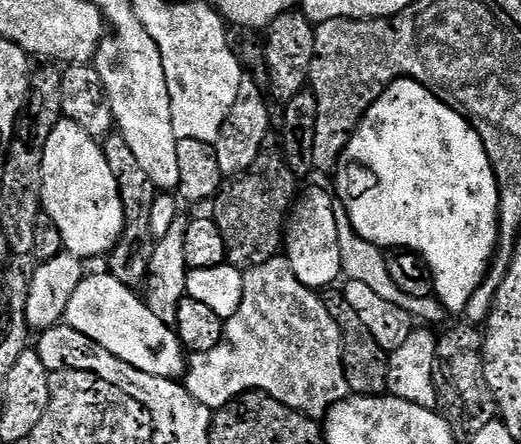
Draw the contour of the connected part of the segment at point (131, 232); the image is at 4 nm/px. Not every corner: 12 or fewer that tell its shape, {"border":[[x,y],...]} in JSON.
{"border":[[121,134],[105,137],[126,225],[109,275],[137,289],[150,274],[156,189]]}

